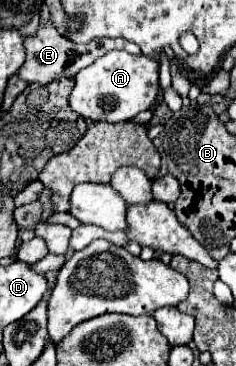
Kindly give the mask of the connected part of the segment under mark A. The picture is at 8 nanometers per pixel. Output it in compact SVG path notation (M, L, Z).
M111 50L87 68L75 74L75 86L69 106L87 120L125 122L135 114L149 110L159 94L159 62L149 56L135 56L123 50Z

